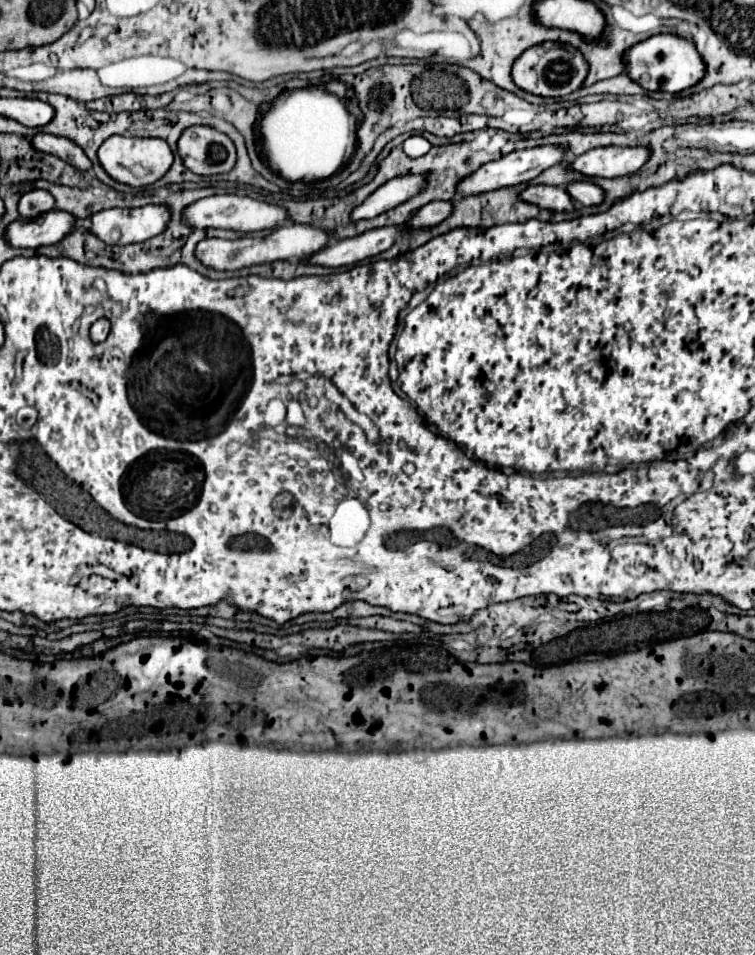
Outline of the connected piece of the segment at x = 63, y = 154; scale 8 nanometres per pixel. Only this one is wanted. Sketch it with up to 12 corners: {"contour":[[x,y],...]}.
{"contour":[[50,133],[32,137],[32,147],[60,157],[80,171],[92,169],[86,153]]}

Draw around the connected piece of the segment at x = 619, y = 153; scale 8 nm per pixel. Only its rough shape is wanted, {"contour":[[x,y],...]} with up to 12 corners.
{"contour":[[598,147],[572,169],[590,177],[636,173],[648,147]]}

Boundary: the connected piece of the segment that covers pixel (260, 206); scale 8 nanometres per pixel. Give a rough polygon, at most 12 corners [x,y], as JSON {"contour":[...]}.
{"contour":[[240,195],[186,207],[192,227],[242,233],[290,223],[286,209]]}

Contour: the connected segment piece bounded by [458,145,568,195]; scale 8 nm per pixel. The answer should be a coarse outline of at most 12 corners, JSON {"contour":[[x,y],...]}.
{"contour":[[538,145],[482,165],[458,183],[478,195],[528,183],[564,161],[568,147]]}

